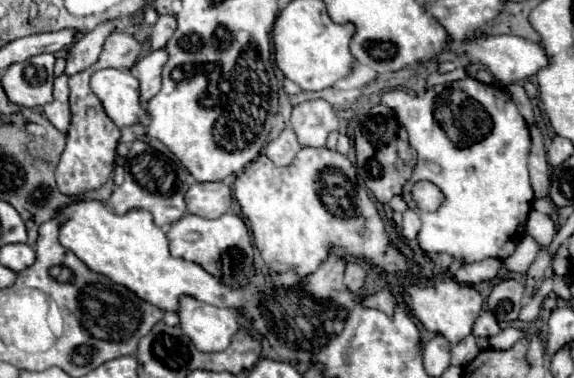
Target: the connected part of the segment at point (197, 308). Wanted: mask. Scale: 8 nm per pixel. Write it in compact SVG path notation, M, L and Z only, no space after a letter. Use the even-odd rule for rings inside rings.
M181 298L177 316L181 330L201 352L221 352L237 332L237 314L231 308L217 308L197 298Z

